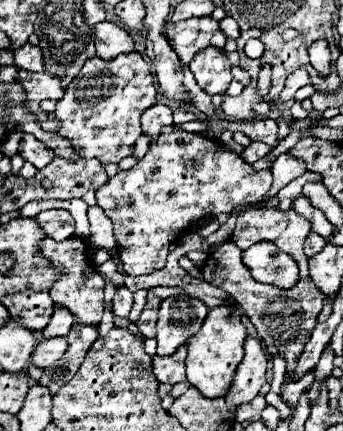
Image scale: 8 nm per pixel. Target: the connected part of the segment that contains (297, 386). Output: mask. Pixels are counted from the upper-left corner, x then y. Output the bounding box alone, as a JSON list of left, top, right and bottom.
[280,371,314,409]

